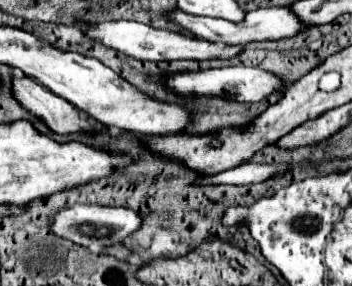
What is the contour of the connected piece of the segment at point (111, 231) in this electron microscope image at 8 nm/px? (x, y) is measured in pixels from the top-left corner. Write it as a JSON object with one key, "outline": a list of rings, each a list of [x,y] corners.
{"outline":[[[74,204],[72,208],[60,210],[54,216],[52,232],[56,236],[68,238],[86,248],[108,248],[112,244],[122,244],[132,232],[136,232],[144,222],[144,214],[132,208],[112,208],[112,206],[92,206],[92,204]]]}

